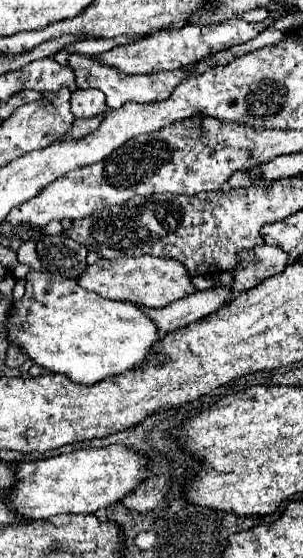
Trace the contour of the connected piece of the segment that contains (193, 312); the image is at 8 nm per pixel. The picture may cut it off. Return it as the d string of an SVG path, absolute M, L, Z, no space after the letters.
M215 287L209 291L197 291L179 301L173 301L171 305L167 305L163 309L141 307L141 311L155 323L157 331L161 335L165 335L169 331L175 331L179 327L185 327L193 321L199 321L199 319L215 313L225 303L229 303L229 299L231 299L229 287Z

